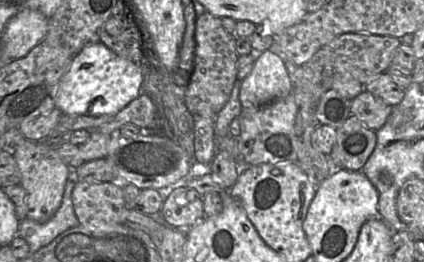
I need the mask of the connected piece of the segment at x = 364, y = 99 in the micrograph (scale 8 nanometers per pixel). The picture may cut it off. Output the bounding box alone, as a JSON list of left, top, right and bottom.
[350,90,393,131]

